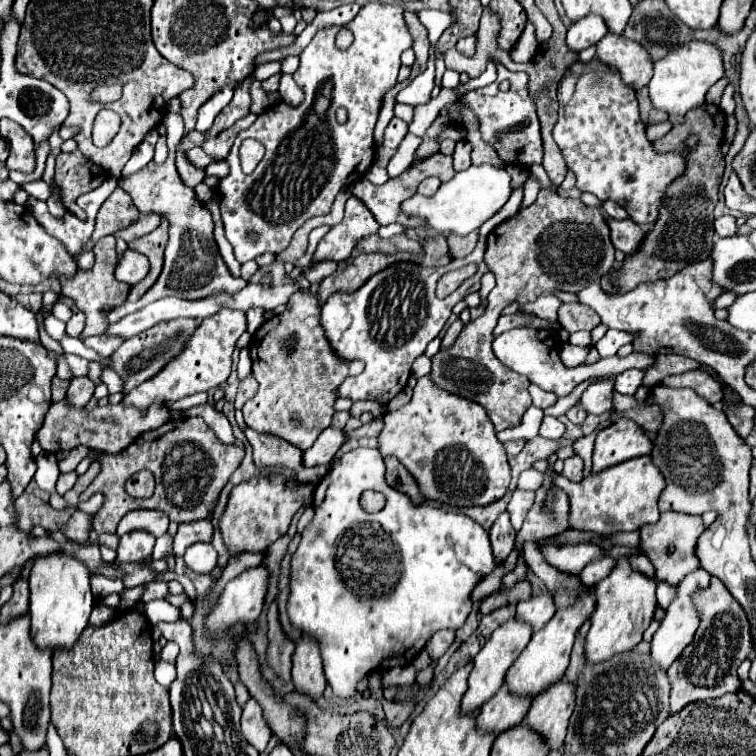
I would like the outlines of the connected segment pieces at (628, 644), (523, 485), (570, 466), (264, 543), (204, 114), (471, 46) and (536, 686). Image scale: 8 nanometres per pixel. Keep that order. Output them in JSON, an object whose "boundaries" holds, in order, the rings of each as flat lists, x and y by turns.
{"boundaries":[[[621,557,611,575,593,585,593,591,595,611,591,615,591,629,585,637,585,657,589,663,601,663,613,655,631,651,641,641,657,607,655,581,639,571,633,571,627,557]],[[527,469,523,475,519,475,517,481,517,489,525,489,525,491,537,491,543,483,543,475,539,475,535,469]],[[573,455,569,459,565,459,565,467,563,467,563,475,569,481,581,481,581,469,583,469,583,461,579,455]],[[275,475,271,479,255,477,231,491,227,509,221,517,221,533,223,541,231,553,235,551,255,551,263,553,273,541,287,533,293,515,299,511,301,505,309,505,313,497,313,485,301,485,297,491,283,487,285,477]],[[225,87,221,91,217,91,205,105,201,105,199,109,199,119,197,119,197,125,195,129,197,131,207,131,215,119,215,115,231,101,233,97,233,87]],[[471,35,471,37,463,37,461,41,457,41,455,49,457,49,461,55,465,55,465,57,472,57,473,53,475,53,476,45,477,35]],[[585,589,573,607,557,611,553,615,553,619,541,629,535,631,529,645,523,649,523,653,517,657,517,661,509,667,507,675,505,675,505,685,513,695,521,695,521,697,535,697,541,691,549,689,551,685,555,685,557,681,563,679,563,673,569,665,569,653,575,641,575,633,579,631,579,627,583,625,583,621,591,615,593,611,593,595,589,589]]]}

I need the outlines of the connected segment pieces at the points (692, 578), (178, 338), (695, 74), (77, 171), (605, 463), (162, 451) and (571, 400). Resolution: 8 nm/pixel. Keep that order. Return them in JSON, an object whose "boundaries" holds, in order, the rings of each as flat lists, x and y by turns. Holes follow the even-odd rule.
{"boundaries":[[[697,569,693,573,689,573,681,583,679,583,679,591,677,591,677,597,673,599,673,603,667,607,667,615,665,619,661,621,659,629,655,631,653,635,653,641,651,641,651,659,663,669,667,671,667,667,683,653,683,649,691,643,697,627,699,627,699,615,697,615,697,609,693,607,691,603,691,593,699,587,707,587,709,585,709,573,705,569]],[[173,319,173,321,163,321,157,323,145,331,141,331,139,335,127,339,111,357,109,357,109,369,113,369,115,373,119,373,119,377,123,379,123,395,129,393,133,387,137,387,139,383,143,383,145,379,151,379,157,371,161,371,161,367,173,359,173,355,177,355,177,351,181,351,185,339,189,339,189,335,193,333,193,327,197,327,199,319]],[[691,41,689,45,671,51,665,59,655,63,655,73,649,81,651,105,665,111,669,117,683,117,687,111,705,103,707,89,723,77,721,53,715,45,707,41]],[[79,149,73,153,59,153,57,167,55,167,55,181,63,189,63,203,65,207,83,219,83,209,77,205,77,197,89,193,105,179,105,171,93,165,87,157,81,155]],[[619,419,597,433,593,451,595,459,593,473,599,473,607,467,649,453,651,453,651,441,641,431,641,427,637,427,637,423,629,419]],[[187,417,161,425,159,429,139,435,125,451,117,455,101,457,101,473,93,483,79,495,79,501,87,501,95,491,101,491,107,501,93,519,95,533,115,533,121,515,133,509,161,509,175,523,191,523,209,519,213,513,221,489,227,485,233,471,241,465,245,455,243,447,221,443,215,433,207,427,203,417],[135,469,149,469,155,475,157,487,153,497,137,499,125,491,125,481]],[[587,379,587,381,583,381,583,383,579,383,575,389,573,389,573,393,569,395,569,397,561,397,553,407,547,407,545,409,545,415,553,415,553,417,561,417,561,415,565,415,571,407,575,407,577,403,579,403,579,399,581,399,581,393,587,389,587,385,589,383,593,383,595,379]]]}

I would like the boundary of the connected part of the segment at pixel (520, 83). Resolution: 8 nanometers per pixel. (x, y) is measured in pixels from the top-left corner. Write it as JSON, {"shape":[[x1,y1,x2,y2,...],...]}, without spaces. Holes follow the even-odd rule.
{"shape":[[495,61,497,67,497,79,481,89,475,89,459,99,463,107,469,107,477,119,479,119,479,131,485,143,489,143,497,155,513,165,531,167,533,163,543,163,543,145,541,145,541,131,539,131,539,119,535,113,535,103,527,95,527,75,525,73,513,73,503,63],[507,79,511,83,509,91,501,93,497,89,499,81]]}

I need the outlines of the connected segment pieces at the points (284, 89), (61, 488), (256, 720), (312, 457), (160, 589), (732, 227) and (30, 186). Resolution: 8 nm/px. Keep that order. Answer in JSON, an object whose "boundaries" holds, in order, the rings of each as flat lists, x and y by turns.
{"boundaries":[[[285,73,281,77,281,87,279,87,279,93,281,93,281,99,287,101,289,105,299,105,303,101,303,93,301,89,295,85,293,77,289,73]],[[71,471,71,473,61,473,61,475,59,475,59,481,57,481,57,493,63,495,67,489,71,489,71,487,75,485,75,481,77,481,77,473,75,473,75,471]],[[251,697,247,701,247,705,243,707,243,715,241,715,241,733,243,737,259,751,265,749,269,737,271,737,271,729,263,719,261,707,259,703]],[[327,427,325,431,321,431,317,441,303,453,303,467,327,465,341,445,343,445,343,431]],[[153,581,153,583,149,583,147,585,147,589,145,589,145,593,141,595,141,600,144,603,147,603,153,599,165,598,169,595,169,589,167,589,167,583,165,581]],[[723,215,723,217,715,219,715,233,719,237,733,237,737,233,735,217,733,215]],[[31,181,31,183,25,183,23,187,31,197,39,197,43,201,49,197,49,187,45,181]]]}

